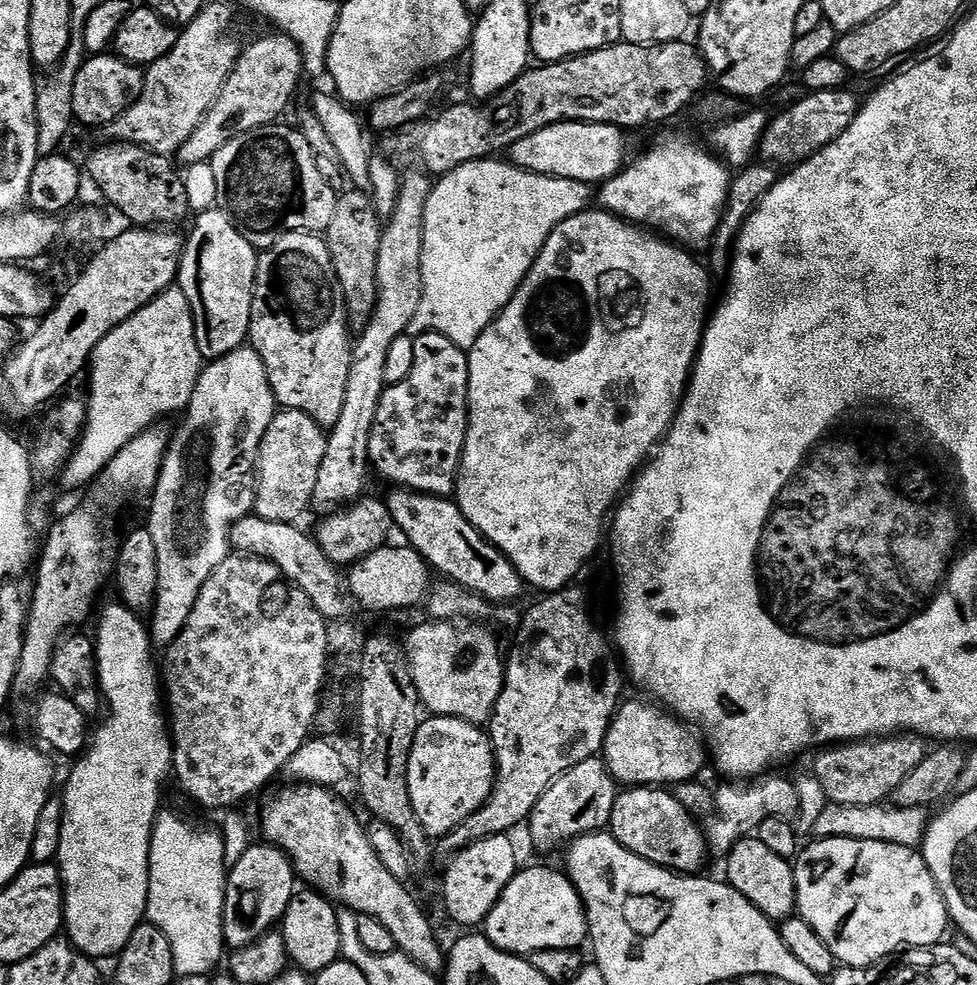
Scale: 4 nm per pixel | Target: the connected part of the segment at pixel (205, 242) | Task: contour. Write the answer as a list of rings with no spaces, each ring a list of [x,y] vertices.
[[[219,210],[202,212],[195,219],[196,225],[193,226],[192,233],[187,233],[184,252],[180,256],[178,286],[182,294],[186,294],[186,302],[190,302],[194,334],[200,355],[205,361],[211,362],[245,347],[248,340],[258,252],[250,242],[246,242],[244,235],[237,230],[236,224],[225,212]]]

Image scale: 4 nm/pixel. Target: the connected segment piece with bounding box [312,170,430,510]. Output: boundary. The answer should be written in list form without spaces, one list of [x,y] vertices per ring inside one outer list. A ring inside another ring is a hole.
[[[423,171],[403,173],[400,182],[400,197],[396,200],[394,214],[387,217],[380,233],[378,246],[378,290],[376,291],[376,309],[368,319],[368,325],[355,337],[350,362],[350,378],[346,378],[346,402],[342,402],[342,418],[327,433],[328,445],[326,458],[322,458],[322,467],[318,469],[318,482],[314,485],[312,503],[318,509],[340,510],[365,495],[364,483],[368,480],[368,451],[372,448],[372,435],[374,435],[374,418],[381,415],[382,405],[380,399],[385,390],[386,354],[394,338],[405,335],[412,327],[412,319],[420,309],[422,298],[422,246],[424,245],[424,211],[430,191],[430,180]]]

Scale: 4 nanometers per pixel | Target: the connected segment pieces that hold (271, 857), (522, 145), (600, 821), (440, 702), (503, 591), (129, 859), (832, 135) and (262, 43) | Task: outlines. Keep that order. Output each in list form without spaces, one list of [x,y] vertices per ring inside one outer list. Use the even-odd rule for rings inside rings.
[[[267,842],[252,844],[239,862],[229,869],[224,890],[223,934],[232,950],[252,945],[283,919],[286,906],[296,893],[292,861],[280,848]]]
[[[567,120],[542,130],[534,130],[534,134],[526,134],[526,138],[518,138],[518,142],[507,149],[506,156],[511,164],[527,172],[599,186],[624,171],[629,159],[628,140],[624,136],[627,136],[625,129],[614,124]]]
[[[600,756],[586,758],[586,762],[578,762],[566,774],[559,776],[538,798],[538,806],[530,814],[526,831],[532,840],[548,852],[551,848],[567,845],[579,836],[590,836],[593,832],[602,832],[608,828],[610,814],[614,814],[614,802],[618,795],[616,779],[608,773]]]
[[[429,622],[430,624],[420,624],[408,636],[408,641],[403,641],[402,647],[408,657],[408,669],[412,675],[414,686],[420,695],[420,703],[431,715],[434,716],[449,716],[450,718],[458,718],[465,720],[471,724],[479,724],[481,726],[487,725],[488,721],[492,718],[492,711],[498,702],[498,694],[502,692],[504,685],[504,666],[506,663],[505,649],[500,649],[500,640],[488,628],[480,622]]]
[[[392,490],[386,496],[386,503],[393,525],[399,531],[401,528],[408,539],[405,540],[407,547],[413,548],[428,563],[429,569],[436,571],[437,568],[444,575],[441,577],[493,605],[511,605],[526,592],[515,566],[464,517],[455,499]]]
[[[113,602],[100,612],[100,625],[94,631],[94,647],[96,650],[96,675],[100,677],[100,691],[103,703],[108,708],[108,717],[100,724],[100,729],[93,731],[90,743],[85,747],[82,758],[75,761],[72,773],[68,776],[68,785],[64,788],[62,799],[64,802],[64,821],[62,822],[62,842],[56,855],[60,877],[64,880],[64,923],[66,925],[67,939],[72,945],[84,953],[85,956],[101,958],[100,956],[115,957],[130,942],[130,934],[145,919],[148,911],[148,857],[152,854],[152,828],[156,818],[162,811],[160,804],[160,787],[164,779],[169,779],[173,771],[172,766],[172,738],[169,732],[170,724],[162,711],[162,680],[158,675],[158,664],[152,661],[154,645],[150,639],[149,629],[137,613],[130,611],[125,604]]]
[[[813,92],[805,95],[805,100],[789,106],[785,112],[773,115],[768,122],[768,129],[760,140],[759,155],[769,165],[795,166],[804,163],[814,154],[818,154],[828,144],[832,144],[854,122],[858,111],[858,100],[848,93]],[[765,156],[765,157],[764,157]]]
[[[283,34],[272,35],[276,36],[264,36],[241,51],[230,78],[226,78],[218,98],[202,118],[198,130],[194,130],[194,134],[190,134],[190,138],[186,138],[186,142],[180,147],[178,160],[181,160],[181,165],[211,161],[212,155],[222,150],[222,146],[226,146],[226,142],[234,137],[277,123],[283,117],[280,115],[287,110],[296,86],[304,76],[304,59],[300,48],[290,37]]]

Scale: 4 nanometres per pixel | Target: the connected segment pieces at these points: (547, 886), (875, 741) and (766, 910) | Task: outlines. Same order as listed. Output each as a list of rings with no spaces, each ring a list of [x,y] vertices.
[[[521,867],[515,878],[506,886],[506,890],[502,890],[502,898],[498,898],[494,910],[490,910],[490,914],[484,919],[482,932],[498,950],[508,952],[512,956],[528,958],[533,952],[542,950],[579,949],[580,943],[588,940],[588,919],[580,895],[576,893],[576,888],[563,871]]]
[[[897,734],[828,746],[819,753],[821,756],[816,760],[814,775],[818,786],[822,786],[829,804],[838,806],[884,804],[894,794],[894,790],[898,790],[898,786],[902,786],[902,781],[914,771],[914,766],[918,766],[922,762],[922,758],[926,755],[924,744],[925,741],[915,734]]]
[[[741,838],[726,857],[728,863],[727,883],[731,884],[742,898],[746,898],[766,919],[783,922],[796,912],[796,883],[794,882],[795,867],[782,859],[766,842],[759,838]]]

